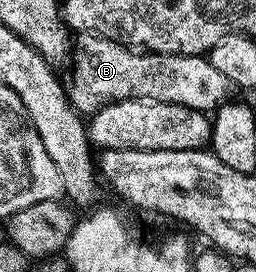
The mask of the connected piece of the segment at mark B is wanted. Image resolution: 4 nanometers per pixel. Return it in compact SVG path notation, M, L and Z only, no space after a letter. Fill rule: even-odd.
M81 33L76 36L75 46L71 51L73 68L67 79L67 96L71 106L78 113L89 113L94 110L93 99L101 99L102 104L118 103L124 99L152 99L154 103L174 103L206 113L216 112L222 103L230 98L231 84L205 55L161 55L158 51L130 49L126 44L108 39L106 35Z

